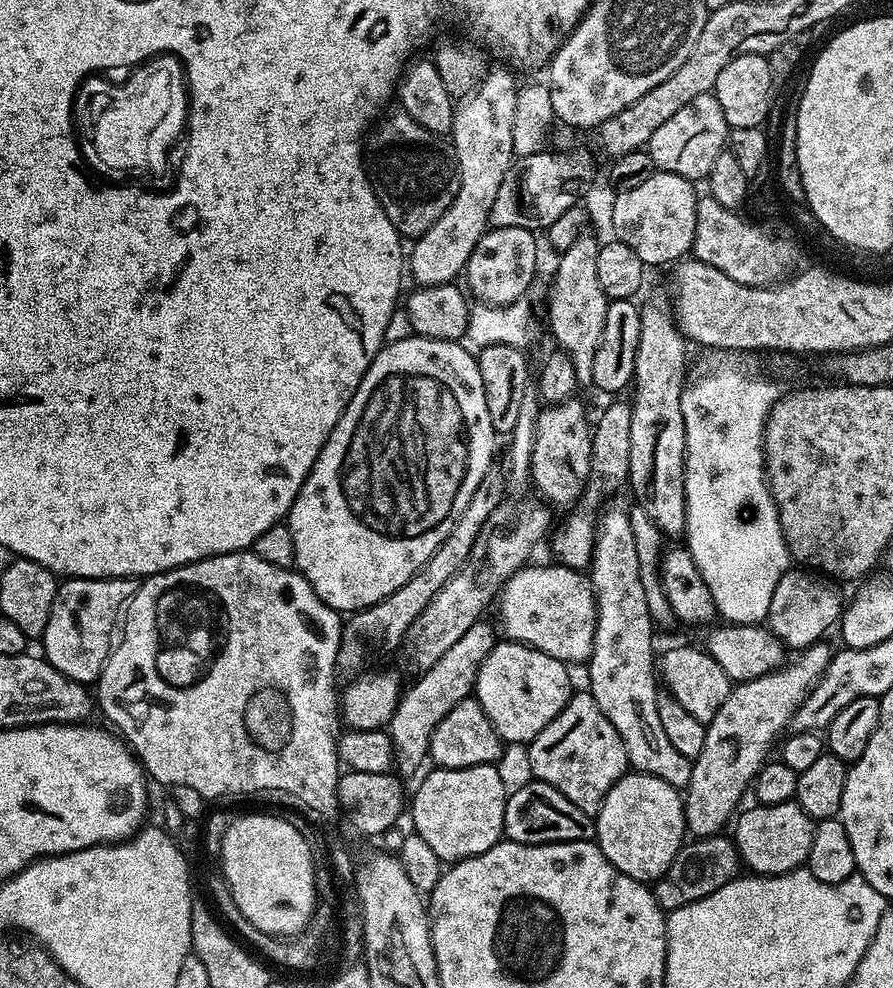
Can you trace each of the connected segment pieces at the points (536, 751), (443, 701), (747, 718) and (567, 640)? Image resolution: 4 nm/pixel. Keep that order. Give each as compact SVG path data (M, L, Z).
M587 690L577 691L572 695L558 714L558 718L554 718L554 722L550 722L550 726L546 726L542 734L530 741L526 751L528 764L532 767L531 775L544 784L554 786L554 790L566 794L566 798L570 798L570 802L574 802L578 810L591 817L595 817L600 811L609 790L629 771L626 746L622 738L618 738L618 730L610 726L610 718L606 718L606 714L598 710L598 702L594 702L591 692Z
M481 618L474 626L470 626L470 630L466 630L466 634L462 634L462 638L458 638L458 642L454 642L454 646L450 646L450 650L446 650L446 654L442 654L442 658L438 658L438 662L434 662L434 666L423 669L417 675L420 677L409 688L407 685L403 689L400 699L396 701L393 707L392 717L386 722L388 737L392 739L394 768L401 777L414 775L423 766L424 760L426 764L429 759L430 738L434 734L438 722L442 722L442 718L446 718L446 714L450 714L450 710L454 710L454 706L458 706L458 702L469 699L473 695L480 664L486 658L486 654L490 654L490 650L498 642L497 629L493 628L487 624L487 619Z
M824 642L811 644L797 655L800 657L793 664L791 662L785 663L770 674L762 674L762 678L739 681L729 692L726 702L722 702L718 714L714 714L714 718L707 721L706 742L702 746L702 754L698 754L698 758L692 761L690 782L683 793L684 823L687 831L693 837L715 836L723 833L727 824L729 827L734 813L741 807L740 799L743 798L744 792L746 796L758 770L769 759L770 753L768 751L771 750L772 743L774 743L774 748L777 741L785 735L784 727L787 729L791 725L792 716L802 706L802 702L810 694L812 687L823 676L833 655L833 649L828 649Z
M552 562L549 564L550 564L549 568L532 568L533 566L525 566L525 567L519 568L517 570L517 572L515 572L514 575L512 575L510 577L510 579L507 580L507 582L505 582L503 588L500 589L500 595L498 597L498 608L499 608L499 604L500 604L500 624L501 624L501 625L499 624L499 627L502 629L502 632L503 632L502 627L504 627L504 632L506 635L508 635L505 637L507 637L507 639L509 641L519 642L522 644L528 644L530 647L537 648L538 650L542 650L546 654L550 654L554 658L558 658L559 660L565 661L569 665L572 665L572 666L575 666L575 664L583 665L592 656L592 647L594 646L594 634L595 634L595 630L596 630L596 594L595 594L594 590L592 589L591 579L589 579L589 577L587 575L585 575L585 573L583 571L577 570L575 568L567 568L564 564L557 564L555 562Z

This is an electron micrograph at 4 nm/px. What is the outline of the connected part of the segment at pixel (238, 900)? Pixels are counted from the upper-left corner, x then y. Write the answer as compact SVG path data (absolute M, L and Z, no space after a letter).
M252 812L249 816L237 815L233 819L232 824L226 830L225 836L222 838L221 850L218 855L223 876L229 887L232 888L234 902L238 906L238 910L242 910L242 914L246 914L246 922L254 922L254 926L258 926L258 930L262 930L266 934L278 937L295 937L297 934L303 933L305 929L312 923L312 915L318 903L318 895L315 886L315 864L311 860L311 852L306 844L306 839L298 832L291 819L283 820L280 816L267 816L264 812Z

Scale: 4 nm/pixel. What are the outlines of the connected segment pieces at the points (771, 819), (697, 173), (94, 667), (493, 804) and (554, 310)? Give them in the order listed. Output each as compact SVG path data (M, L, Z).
M795 800L778 802L778 806L756 804L751 807L745 807L734 820L734 843L741 865L749 873L758 876L781 876L807 865L810 842L814 842L817 821L810 814L806 814L806 810L802 810L802 806Z
M707 92L686 102L678 114L666 118L666 122L662 122L662 126L650 134L646 151L657 170L700 182L714 166L714 158L726 150L729 131L726 118L722 118L722 106L718 106L718 98L712 92Z
M132 578L65 579L59 585L56 601L50 610L50 622L46 622L42 637L44 659L54 666L54 670L66 674L66 678L85 686L95 685L108 660L108 653L114 647L112 631L115 628L117 631L122 609L136 593L137 587L137 581Z
M496 764L469 768L433 767L432 773L410 796L412 828L434 850L440 861L455 862L482 854L499 844L504 836L504 815L510 795L504 789Z
M585 234L566 251L559 253L557 268L551 273L552 289L548 292L548 328L564 351L574 362L577 385L592 384L594 354L598 354L598 342L602 342L602 326L606 326L608 296L598 283L598 254L601 241Z

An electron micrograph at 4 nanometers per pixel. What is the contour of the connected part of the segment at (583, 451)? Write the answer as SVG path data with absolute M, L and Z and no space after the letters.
M580 398L541 407L534 434L530 480L553 509L575 508L588 486L588 477L592 474L592 430L593 425L590 420L588 424L588 412Z

